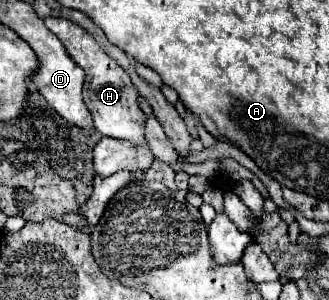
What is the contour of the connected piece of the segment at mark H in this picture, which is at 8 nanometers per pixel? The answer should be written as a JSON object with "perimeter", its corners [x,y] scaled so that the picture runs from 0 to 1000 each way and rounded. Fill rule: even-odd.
{"perimeter":[[[134,60],[134,80],[146,100],[158,100],[219,200],[255,227],[261,240],[261,353],[286,387],[286,420],[310,453],[328,460],[359,460],[359,467],[389,467],[401,487],[432,487],[444,473],[438,460],[438,413],[444,413],[444,380],[432,373],[419,327],[426,307],[401,280],[389,240],[347,207],[347,193],[328,193],[328,180],[304,160],[304,147],[237,80],[201,67],[201,60]]]}

